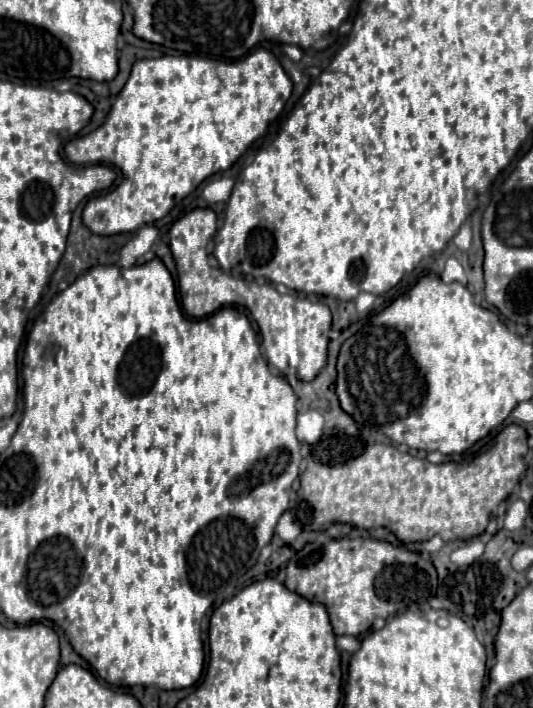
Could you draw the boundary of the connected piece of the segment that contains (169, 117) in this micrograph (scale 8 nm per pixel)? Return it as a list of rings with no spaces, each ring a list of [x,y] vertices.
[[[257,48],[255,52],[247,54],[245,58],[237,60],[237,62],[221,62],[221,60],[211,60],[211,58],[199,58],[199,56],[161,56],[161,58],[143,58],[143,60],[137,60],[131,68],[131,76],[127,80],[127,84],[123,86],[123,90],[117,94],[105,122],[81,136],[81,138],[73,138],[65,144],[65,156],[69,158],[69,162],[73,164],[95,164],[95,162],[101,162],[101,164],[113,164],[117,168],[121,168],[121,174],[123,174],[123,180],[117,188],[113,188],[111,192],[107,194],[101,194],[101,196],[93,196],[85,208],[83,208],[83,224],[95,232],[95,234],[101,234],[101,236],[111,236],[111,234],[119,234],[119,232],[135,232],[139,226],[143,224],[151,224],[153,220],[159,220],[163,218],[179,200],[183,200],[187,194],[191,194],[205,178],[209,178],[211,174],[215,172],[221,172],[221,170],[227,170],[249,146],[251,142],[255,142],[257,138],[261,138],[265,132],[267,132],[267,126],[273,118],[279,118],[279,114],[283,112],[283,106],[285,102],[289,100],[291,96],[291,90],[293,90],[293,82],[289,80],[289,76],[285,74],[285,70],[281,68],[279,60],[265,48]]]

